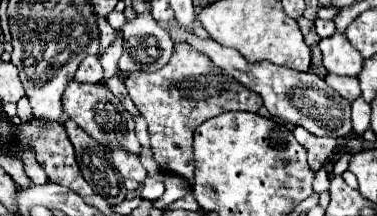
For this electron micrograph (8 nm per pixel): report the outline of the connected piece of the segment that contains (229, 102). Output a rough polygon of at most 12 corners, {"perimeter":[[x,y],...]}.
{"perimeter":[[177,44],[125,80],[161,170],[193,184],[193,134],[261,96]]}

